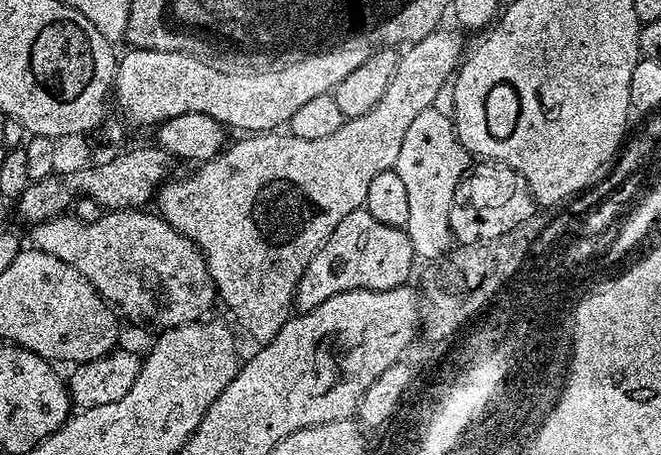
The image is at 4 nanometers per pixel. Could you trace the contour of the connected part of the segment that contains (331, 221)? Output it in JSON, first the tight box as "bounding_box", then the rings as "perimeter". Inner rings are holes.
{"bounding_box":[154,26,466,345],"perimeter":[[[440,26],[435,32],[426,34],[421,40],[411,41],[408,44],[409,48],[405,52],[401,51],[399,53],[396,69],[390,78],[390,86],[386,86],[386,94],[382,94],[382,98],[378,100],[373,108],[366,110],[366,114],[345,119],[343,126],[338,130],[334,130],[334,134],[330,134],[330,138],[307,140],[291,134],[280,136],[284,134],[277,134],[275,131],[263,134],[244,134],[239,137],[241,140],[236,140],[233,144],[231,141],[214,159],[203,161],[197,167],[200,168],[197,172],[192,172],[189,176],[180,176],[177,180],[175,178],[169,179],[160,185],[154,197],[155,211],[167,224],[174,226],[174,230],[178,230],[178,234],[190,238],[199,246],[206,266],[210,270],[210,278],[218,293],[219,303],[224,303],[232,311],[232,316],[236,319],[237,324],[235,324],[235,327],[237,329],[240,327],[250,339],[256,340],[257,345],[268,344],[274,338],[274,334],[278,334],[278,330],[282,330],[282,326],[287,322],[294,308],[296,283],[302,278],[310,258],[314,258],[314,254],[324,245],[326,238],[330,238],[330,234],[334,234],[334,226],[338,226],[338,222],[342,222],[342,218],[346,218],[346,214],[363,208],[366,202],[366,190],[370,186],[374,174],[382,174],[382,170],[387,168],[394,169],[395,163],[398,162],[398,152],[402,145],[402,138],[405,137],[410,122],[413,122],[414,118],[421,114],[422,111],[433,107],[437,103],[435,100],[439,98],[440,91],[444,88],[444,83],[446,83],[446,88],[449,81],[453,79],[454,73],[462,63],[466,47],[464,48],[463,38],[459,36],[461,33],[455,27],[452,28]]]}

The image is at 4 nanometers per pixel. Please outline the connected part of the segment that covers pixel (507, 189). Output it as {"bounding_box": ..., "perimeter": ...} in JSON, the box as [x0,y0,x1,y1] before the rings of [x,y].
{"bounding_box":[449,163,533,245],"perimeter":[[[473,163],[458,182],[450,202],[449,226],[453,241],[457,245],[483,244],[526,222],[533,210],[532,192],[518,170],[509,164]]]}

